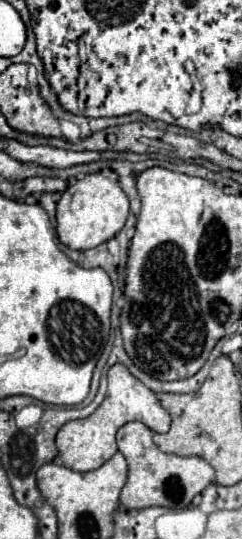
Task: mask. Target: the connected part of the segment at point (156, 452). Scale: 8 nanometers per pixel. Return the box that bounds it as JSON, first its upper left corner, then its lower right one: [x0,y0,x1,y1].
[117,421,215,509]

